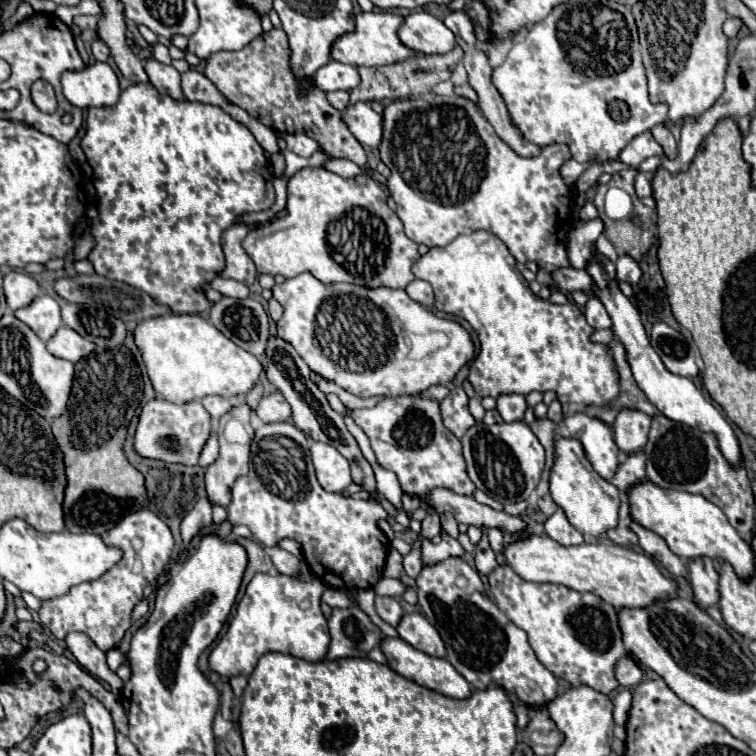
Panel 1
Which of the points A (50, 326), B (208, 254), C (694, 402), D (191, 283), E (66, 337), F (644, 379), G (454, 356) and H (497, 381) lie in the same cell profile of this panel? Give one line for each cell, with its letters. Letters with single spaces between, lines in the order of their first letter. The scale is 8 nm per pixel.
A
B D
C F
E
G
H

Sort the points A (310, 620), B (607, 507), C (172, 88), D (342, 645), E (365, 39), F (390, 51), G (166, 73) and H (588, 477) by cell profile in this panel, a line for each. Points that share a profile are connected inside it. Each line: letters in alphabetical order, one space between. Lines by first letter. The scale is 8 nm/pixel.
A
B H
C G
D
E F

